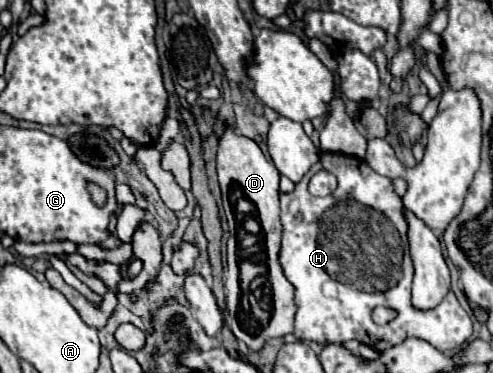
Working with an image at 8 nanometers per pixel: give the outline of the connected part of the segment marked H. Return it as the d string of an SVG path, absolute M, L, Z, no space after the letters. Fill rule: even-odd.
M323 152L321 160L313 164L313 168L303 176L303 180L295 186L291 194L281 194L281 222L283 222L283 242L279 262L287 280L295 286L295 332L293 336L301 342L345 342L359 340L375 348L377 352L385 352L395 344L401 344L405 338L421 338L441 352L455 352L461 348L473 334L473 324L469 314L461 308L455 294L449 292L447 298L429 312L415 310L411 304L411 280L413 280L413 264L407 242L407 220L403 214L403 202L395 192L395 184L391 178L379 176L371 166L355 156L345 156L337 152ZM319 170L331 170L339 186L327 198L311 196L307 184L311 176ZM327 284L333 284L329 290ZM375 306L389 306L397 310L397 318L385 326L373 322L371 312Z

